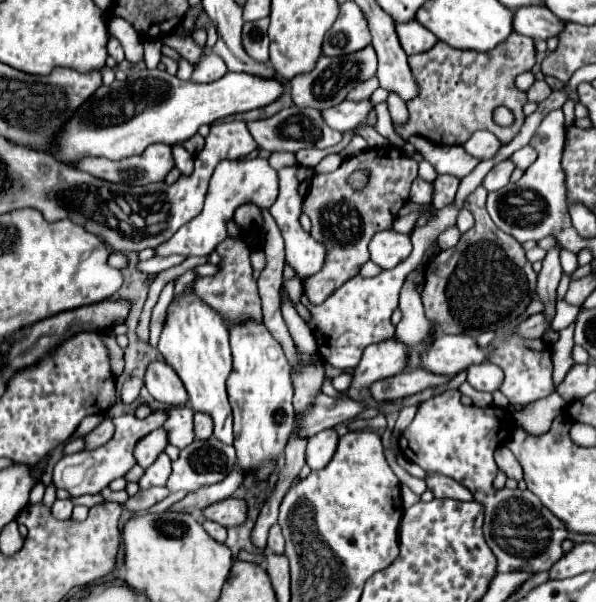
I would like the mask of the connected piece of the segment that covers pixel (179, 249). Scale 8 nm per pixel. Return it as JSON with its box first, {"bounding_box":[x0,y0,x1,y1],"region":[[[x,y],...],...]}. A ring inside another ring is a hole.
{"bounding_box":[155,158,279,256],"region":[[[253,158],[253,160],[245,160],[245,162],[221,162],[209,182],[209,192],[207,192],[207,200],[205,200],[205,208],[199,216],[195,216],[191,222],[187,222],[185,226],[181,226],[177,230],[177,234],[173,234],[167,242],[163,242],[159,248],[155,248],[157,256],[171,256],[171,254],[179,254],[179,256],[207,256],[215,250],[215,246],[219,242],[223,242],[227,238],[227,228],[225,222],[233,218],[233,212],[237,206],[245,204],[245,202],[253,202],[259,208],[269,208],[275,198],[279,194],[279,184],[277,184],[277,172],[267,164],[265,158]]]}

